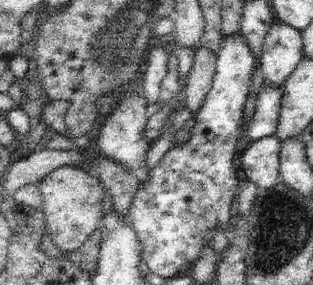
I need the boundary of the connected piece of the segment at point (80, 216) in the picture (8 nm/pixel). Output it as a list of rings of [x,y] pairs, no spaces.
[[[64,165],[42,178],[39,190],[43,199],[45,224],[54,247],[70,253],[86,242],[102,220],[102,201],[105,188],[101,180],[84,168]]]

